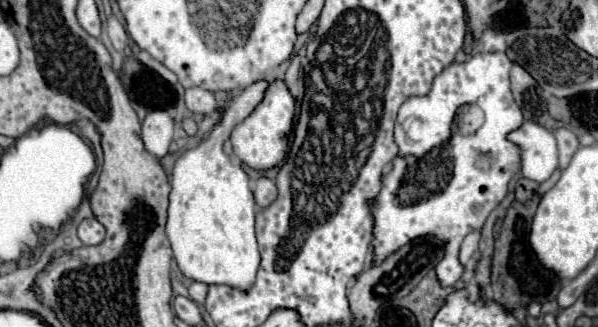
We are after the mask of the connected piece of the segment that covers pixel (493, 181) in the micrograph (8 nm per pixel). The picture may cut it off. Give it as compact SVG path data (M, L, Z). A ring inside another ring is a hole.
M478 52L464 62L448 64L434 78L432 90L426 96L410 96L400 106L394 126L394 142L400 152L392 162L392 170L382 176L382 190L368 202L374 218L372 266L382 264L390 254L398 252L414 238L434 236L444 242L444 258L436 264L440 286L454 286L460 280L464 268L458 262L458 250L464 236L484 226L488 214L506 198L508 182L520 168L520 150L506 140L506 134L524 122L524 116L510 92L510 66L512 62L504 52ZM468 104L478 106L484 114L484 122L478 130L472 122L466 122L462 114L456 120L458 112Z

